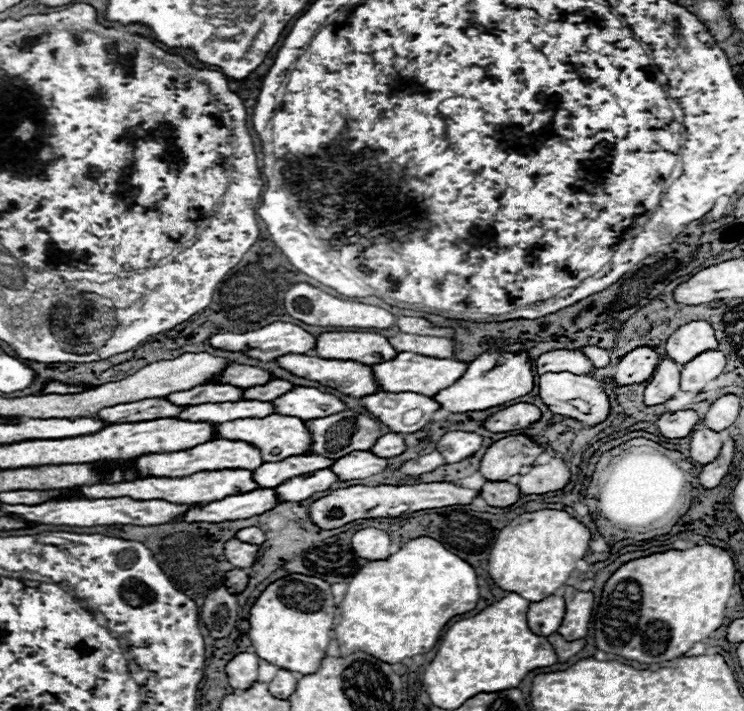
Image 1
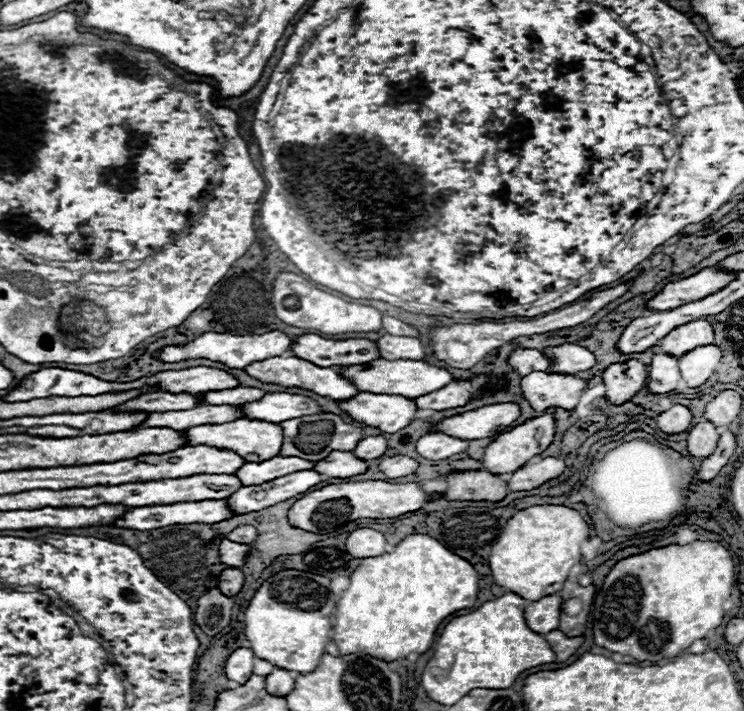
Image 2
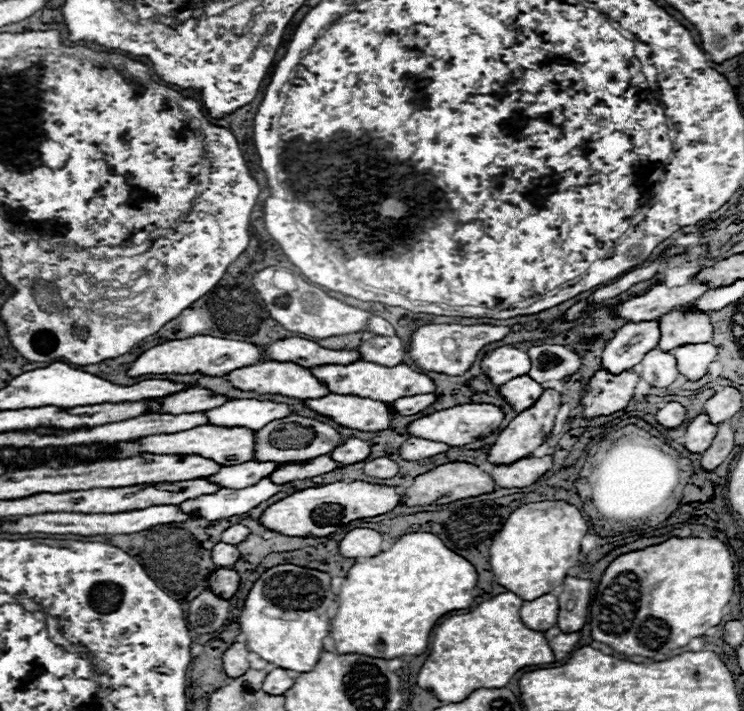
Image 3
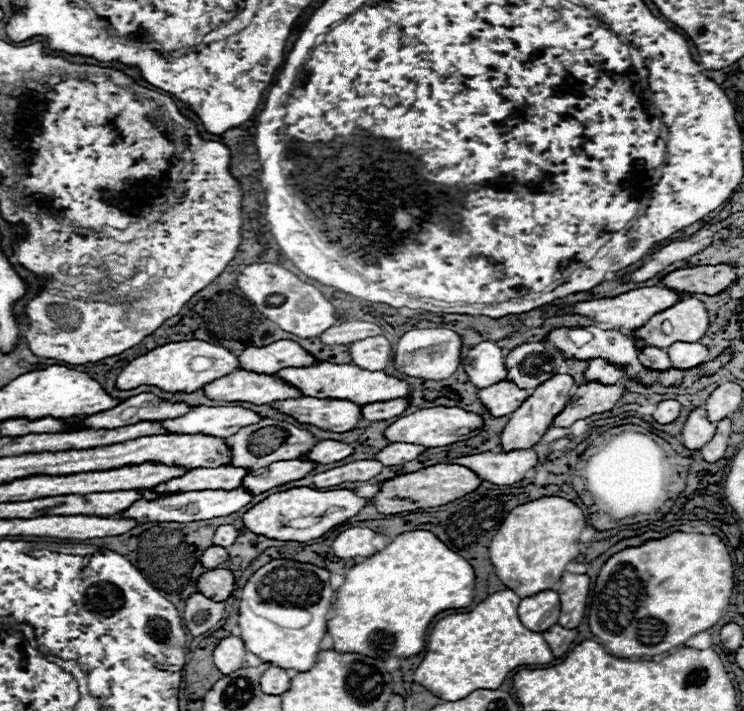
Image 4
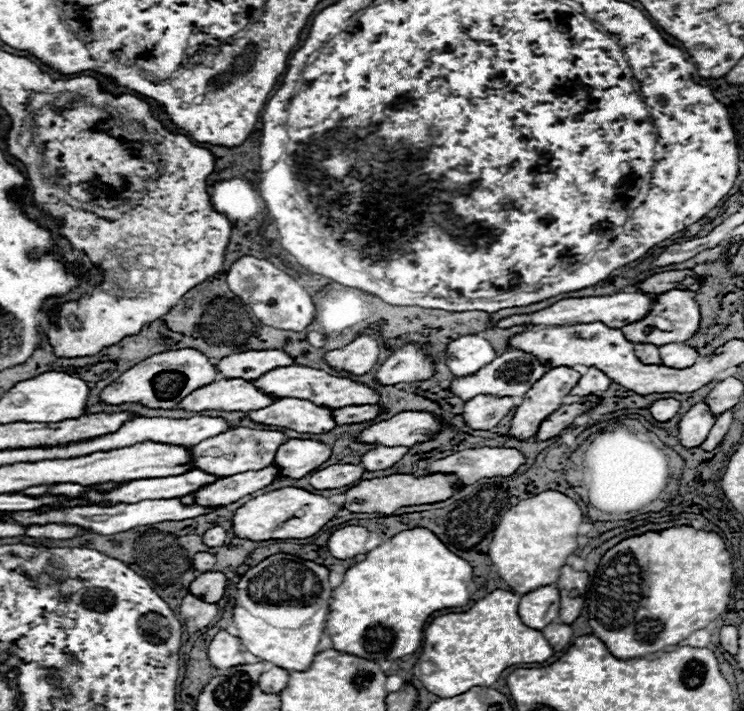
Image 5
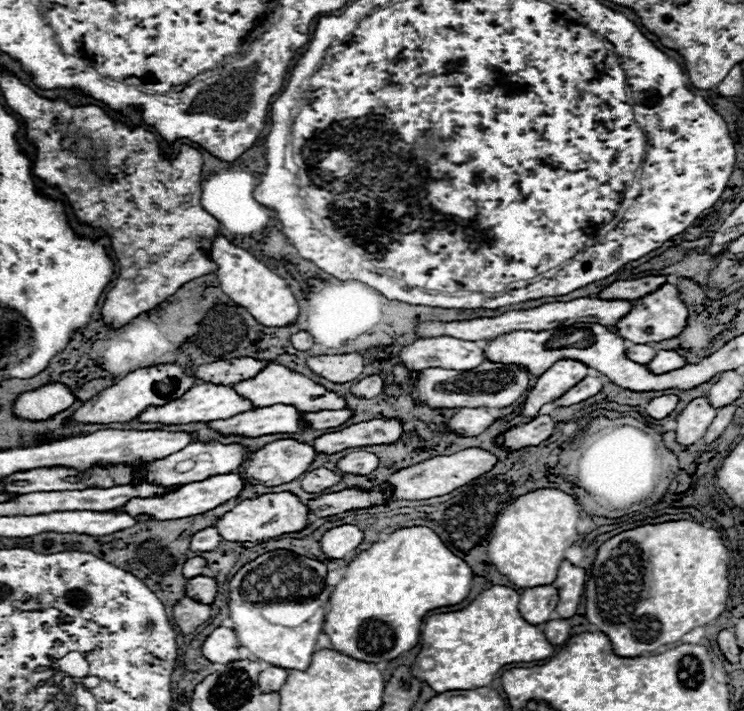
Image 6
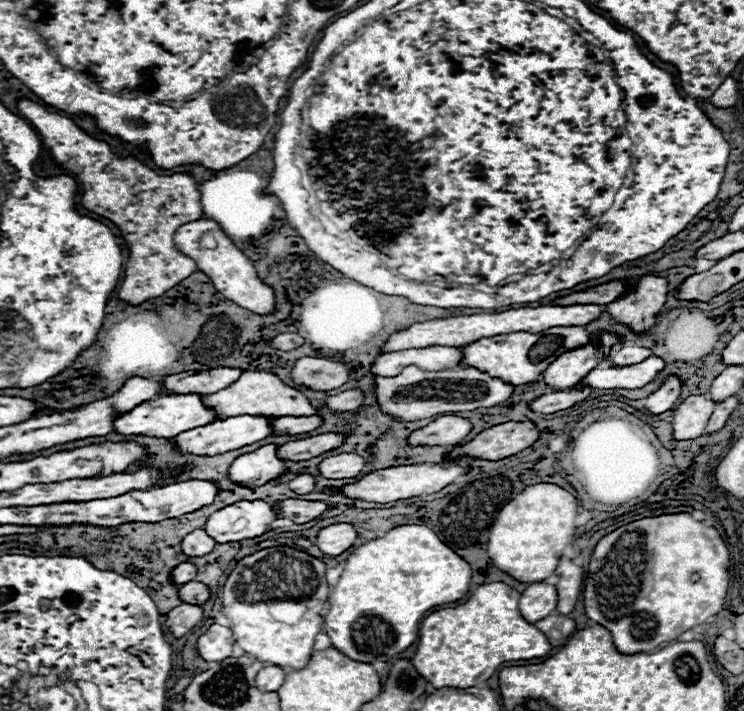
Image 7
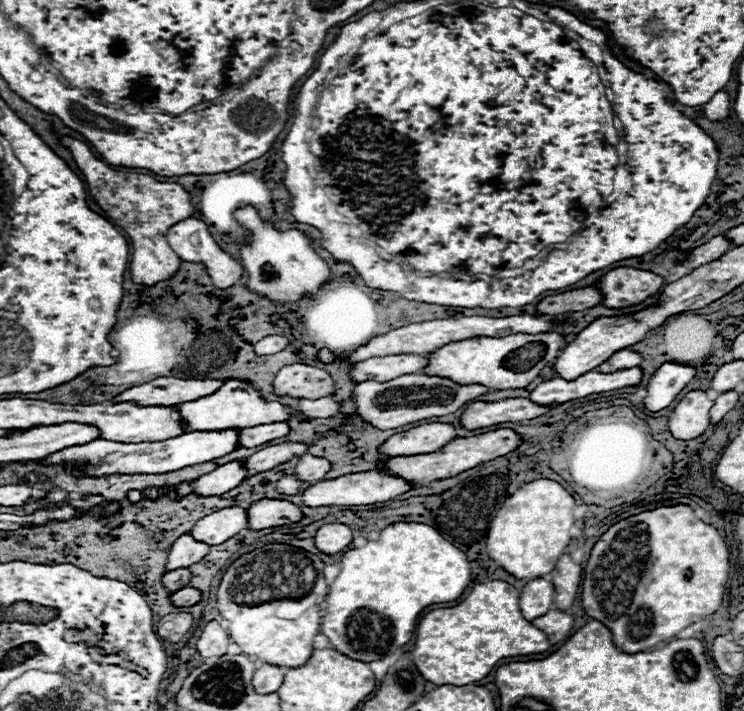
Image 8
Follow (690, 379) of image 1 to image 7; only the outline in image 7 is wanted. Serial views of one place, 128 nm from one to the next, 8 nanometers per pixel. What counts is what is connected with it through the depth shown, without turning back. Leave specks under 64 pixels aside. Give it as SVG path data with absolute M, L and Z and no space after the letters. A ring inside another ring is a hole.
M650 356L640 364L632 364L632 366L622 366L622 368L594 368L592 372L588 372L580 384L580 386L590 386L592 390L608 390L608 388L642 388L648 382L654 380L654 376L664 368L664 360L660 360L658 356Z

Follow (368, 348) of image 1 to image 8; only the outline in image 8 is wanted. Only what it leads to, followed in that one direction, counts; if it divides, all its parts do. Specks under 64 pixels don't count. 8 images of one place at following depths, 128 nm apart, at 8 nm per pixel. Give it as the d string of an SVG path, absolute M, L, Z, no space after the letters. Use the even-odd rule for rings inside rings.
M156 378L148 384L134 386L122 394L118 394L112 404L134 402L138 406L174 406L184 404L188 400L196 400L198 396L208 396L220 388L222 380L180 380L180 378Z

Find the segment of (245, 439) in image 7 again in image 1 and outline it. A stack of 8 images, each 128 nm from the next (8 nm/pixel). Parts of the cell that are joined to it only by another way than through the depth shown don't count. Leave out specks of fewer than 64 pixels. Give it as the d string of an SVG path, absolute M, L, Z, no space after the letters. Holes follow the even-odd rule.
M376 392L362 396L360 404L396 434L418 432L432 422L432 414L440 408L440 404L436 404L430 396L414 392Z

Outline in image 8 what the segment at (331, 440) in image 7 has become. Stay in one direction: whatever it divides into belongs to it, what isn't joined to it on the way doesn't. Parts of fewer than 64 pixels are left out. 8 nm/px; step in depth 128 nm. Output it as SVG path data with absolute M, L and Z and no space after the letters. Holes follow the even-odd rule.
M276 444L276 446L268 446L256 454L252 454L250 458L246 458L246 472L248 478L266 470L272 470L276 464L288 462L292 456L302 456L306 452L306 444Z

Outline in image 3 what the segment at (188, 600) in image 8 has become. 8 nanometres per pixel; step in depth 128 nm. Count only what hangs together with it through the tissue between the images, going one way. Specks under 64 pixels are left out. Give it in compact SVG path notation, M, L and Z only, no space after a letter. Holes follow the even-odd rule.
M218 568L218 570L214 570L214 572L208 576L208 588L210 588L216 596L220 596L220 598L224 598L224 600L232 598L232 596L236 594L238 586L240 586L240 576L238 576L236 570Z

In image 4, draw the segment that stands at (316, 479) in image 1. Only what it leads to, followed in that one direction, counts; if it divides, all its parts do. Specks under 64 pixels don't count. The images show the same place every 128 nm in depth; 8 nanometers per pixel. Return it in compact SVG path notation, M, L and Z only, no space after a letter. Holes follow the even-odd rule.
M200 490L200 492L180 492L172 496L162 496L158 500L136 500L128 510L116 514L118 518L134 518L140 522L158 522L158 520L178 520L178 522L192 522L192 520L204 520L212 516L228 516L232 512L238 512L242 506L250 502L252 494L238 490Z

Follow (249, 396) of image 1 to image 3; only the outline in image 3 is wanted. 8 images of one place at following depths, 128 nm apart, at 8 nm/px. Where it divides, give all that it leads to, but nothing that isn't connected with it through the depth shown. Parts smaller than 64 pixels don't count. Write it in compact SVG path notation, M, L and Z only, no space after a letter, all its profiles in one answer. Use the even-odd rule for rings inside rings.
M190 388L176 394L168 394L162 398L146 400L148 412L152 414L184 414L184 412L204 412L224 404L224 396L214 396L204 388Z

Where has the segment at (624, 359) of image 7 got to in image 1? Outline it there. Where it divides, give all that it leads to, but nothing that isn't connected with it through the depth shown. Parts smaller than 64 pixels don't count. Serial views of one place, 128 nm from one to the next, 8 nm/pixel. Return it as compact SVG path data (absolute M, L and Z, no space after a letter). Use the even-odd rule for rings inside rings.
M664 358L658 362L646 390L644 390L644 402L648 406L662 404L668 398L672 398L680 390L680 364L676 364L670 358Z

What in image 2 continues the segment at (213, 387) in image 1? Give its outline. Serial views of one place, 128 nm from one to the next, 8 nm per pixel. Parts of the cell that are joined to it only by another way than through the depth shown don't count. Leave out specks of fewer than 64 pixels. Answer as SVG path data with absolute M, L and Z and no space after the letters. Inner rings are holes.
M150 392L138 398L132 398L120 406L114 406L114 412L166 412L176 408L194 408L194 394L168 394L168 392Z

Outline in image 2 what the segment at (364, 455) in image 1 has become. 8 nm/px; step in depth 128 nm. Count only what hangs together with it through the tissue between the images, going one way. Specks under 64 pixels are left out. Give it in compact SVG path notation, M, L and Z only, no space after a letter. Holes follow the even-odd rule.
M330 452L324 460L314 462L314 472L330 478L350 478L366 472L366 462L356 458L352 452Z

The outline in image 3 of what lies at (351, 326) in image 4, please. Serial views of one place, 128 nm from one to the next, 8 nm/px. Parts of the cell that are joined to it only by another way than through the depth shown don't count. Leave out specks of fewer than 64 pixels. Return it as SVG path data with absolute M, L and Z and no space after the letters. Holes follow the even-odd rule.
M372 316L368 318L368 324L366 324L366 332L372 332L372 334L378 334L378 336L394 336L394 328L380 316Z

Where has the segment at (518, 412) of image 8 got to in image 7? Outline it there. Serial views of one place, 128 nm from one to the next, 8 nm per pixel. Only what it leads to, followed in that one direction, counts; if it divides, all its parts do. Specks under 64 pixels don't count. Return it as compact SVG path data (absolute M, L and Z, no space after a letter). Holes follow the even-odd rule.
M584 388L584 390L568 390L568 392L552 392L552 394L544 394L538 396L536 400L530 402L530 410L532 412L542 412L542 414L554 414L558 410L566 410L570 406L574 406L576 402L584 400L592 390Z

